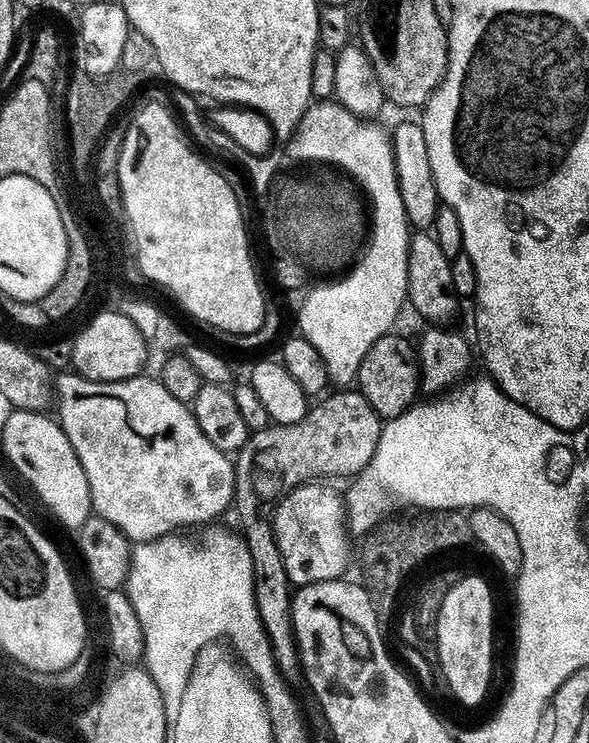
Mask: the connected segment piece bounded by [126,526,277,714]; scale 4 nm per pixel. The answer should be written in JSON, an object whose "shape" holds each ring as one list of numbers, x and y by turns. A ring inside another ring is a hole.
{"shape":[[212,526,205,531,209,532,201,538,200,544,195,544,192,540,183,540,183,535,173,534,165,536,162,540,139,545,132,554,132,572,128,575,126,591,134,610,138,610,138,622,142,622,147,671,156,679,164,704,172,714,180,709,180,703,201,653,213,642,229,640,233,648,231,651,238,657,239,663,257,681,277,675,272,647,262,626,262,618,258,614,254,598,256,575,248,543,235,531,227,532,224,528,216,527,220,526]]}

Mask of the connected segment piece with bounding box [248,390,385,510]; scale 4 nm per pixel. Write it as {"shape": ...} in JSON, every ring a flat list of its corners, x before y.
{"shape":[[336,390,325,395,320,404,311,409,305,420,294,426,267,426,253,431,248,441,258,438,258,462,268,470,276,472,278,482,282,482,278,494,270,500,258,500,262,508,278,506,280,501,309,482,320,482,323,476,349,476,355,478,363,472,378,450,385,421,370,406,368,399,359,390]]}

